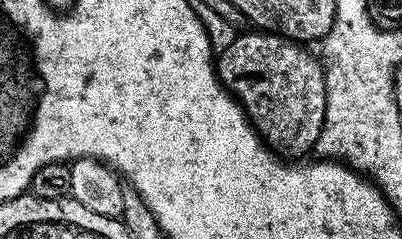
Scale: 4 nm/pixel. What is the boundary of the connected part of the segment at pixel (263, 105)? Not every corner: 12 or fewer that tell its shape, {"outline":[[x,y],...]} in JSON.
{"outline":[[240,31],[224,88],[268,148],[314,149],[327,72],[302,43]]}

